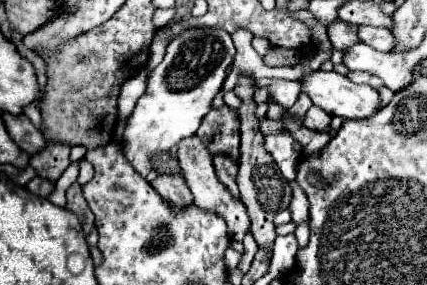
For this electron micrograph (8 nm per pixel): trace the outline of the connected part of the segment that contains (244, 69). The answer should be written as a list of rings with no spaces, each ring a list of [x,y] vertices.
[[[238,29],[238,33],[232,33],[232,41],[236,47],[236,55],[234,55],[234,63],[230,69],[230,75],[226,77],[222,89],[218,91],[218,97],[214,97],[214,109],[220,109],[224,105],[224,93],[234,89],[234,83],[238,81],[238,77],[242,75],[250,75],[250,79],[262,79],[262,77],[278,77],[278,79],[290,79],[296,81],[300,79],[304,73],[314,71],[320,67],[322,61],[330,59],[330,53],[326,51],[318,51],[312,59],[304,59],[294,67],[268,67],[262,57],[252,49],[250,41],[252,41],[252,33],[246,29]]]

